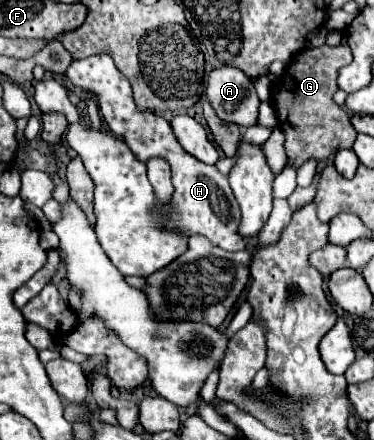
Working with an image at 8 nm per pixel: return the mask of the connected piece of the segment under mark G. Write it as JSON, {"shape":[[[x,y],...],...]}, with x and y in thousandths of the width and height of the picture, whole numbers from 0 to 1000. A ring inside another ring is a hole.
{"shape":[[[928,100],[906,107],[858,102],[842,111],[816,111],[783,130],[783,139],[762,161],[757,184],[735,193],[725,230],[741,248],[746,284],[767,311],[762,316],[767,352],[773,361],[789,366],[789,375],[805,375],[832,357],[858,366],[874,361],[890,343],[944,334],[955,298],[928,252],[890,230],[890,216],[906,202],[904,161],[939,139],[941,116]]]}

